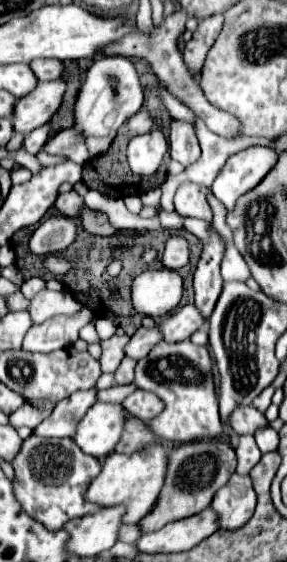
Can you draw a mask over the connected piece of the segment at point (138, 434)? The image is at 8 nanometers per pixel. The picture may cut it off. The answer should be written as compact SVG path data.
M129 419L123 425L123 437L115 445L115 451L117 453L133 453L133 451L149 445L151 441L157 441L157 437L145 427L145 423L139 419Z

